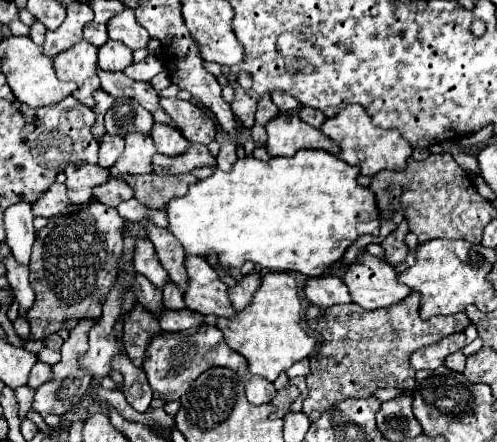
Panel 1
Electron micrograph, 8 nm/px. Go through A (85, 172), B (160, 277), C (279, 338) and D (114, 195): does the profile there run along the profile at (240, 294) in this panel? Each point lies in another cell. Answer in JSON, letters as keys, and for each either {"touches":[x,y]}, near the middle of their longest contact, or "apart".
{"A":"apart","B":"apart","C":{"touches":[249,304]},"D":"apart"}

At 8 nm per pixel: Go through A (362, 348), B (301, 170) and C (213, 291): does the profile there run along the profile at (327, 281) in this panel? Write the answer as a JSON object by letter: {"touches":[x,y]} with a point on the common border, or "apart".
{"A":{"touches":[329,306]},"B":{"touches":[318,276]},"C":"apart"}

